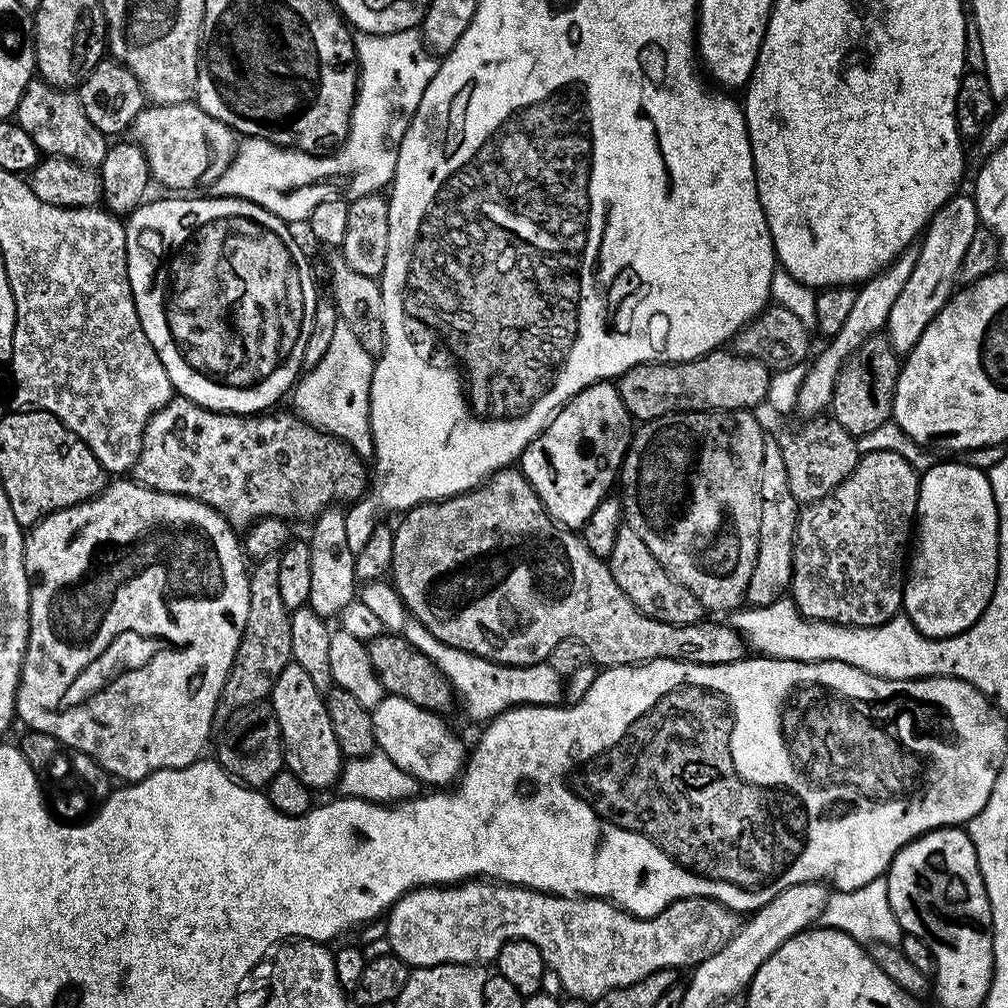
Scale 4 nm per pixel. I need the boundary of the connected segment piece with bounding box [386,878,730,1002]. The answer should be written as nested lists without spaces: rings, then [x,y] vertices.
[[[473,878],[458,884],[413,888],[406,892],[387,913],[386,937],[392,947],[391,955],[412,968],[429,968],[435,964],[484,966],[487,960],[488,963],[495,961],[498,950],[502,950],[507,940],[529,940],[538,946],[550,971],[558,974],[560,987],[569,997],[594,1002],[610,990],[630,986],[664,968],[691,969],[726,946],[726,942],[730,942],[728,928],[724,928],[724,932],[716,928],[716,908],[712,908],[712,924],[708,924],[709,901],[705,896],[676,900],[657,916],[643,920],[616,907],[611,900],[597,900],[595,896],[553,896],[551,892],[535,892],[532,888]]]

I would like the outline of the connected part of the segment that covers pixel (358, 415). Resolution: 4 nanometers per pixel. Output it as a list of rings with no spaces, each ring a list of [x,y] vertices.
[[[339,322],[334,327],[334,338],[322,360],[299,377],[291,393],[292,400],[296,403],[295,411],[303,419],[329,432],[331,436],[345,440],[362,458],[372,456],[370,386],[373,367],[373,353],[364,349],[348,324]]]

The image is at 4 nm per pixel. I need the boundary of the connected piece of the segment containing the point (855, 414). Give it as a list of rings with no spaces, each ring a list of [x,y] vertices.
[[[873,334],[849,360],[834,382],[834,394],[830,415],[854,437],[870,434],[878,426],[892,420],[892,399],[902,367],[901,357],[892,349],[892,344],[883,335]]]

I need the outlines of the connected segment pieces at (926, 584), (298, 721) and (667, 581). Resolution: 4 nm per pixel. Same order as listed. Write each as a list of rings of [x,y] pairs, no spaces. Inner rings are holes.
[[[961,462],[933,463],[922,472],[914,525],[914,551],[906,568],[903,615],[931,640],[945,640],[970,630],[982,618],[996,589],[1000,565],[1000,519],[988,473]]]
[[[288,664],[270,697],[272,713],[280,727],[280,741],[284,743],[284,768],[293,772],[307,788],[319,790],[337,783],[340,769],[346,763],[346,757],[340,751],[338,738],[334,738],[334,726],[330,726],[330,714],[322,689],[314,686],[314,681],[302,666]]]
[[[622,526],[617,530],[613,552],[606,559],[610,574],[614,574],[614,582],[622,586],[622,594],[626,594],[626,598],[630,598],[630,602],[634,602],[634,606],[638,606],[642,614],[658,622],[666,622],[674,626],[699,624],[706,616],[702,602],[663,569],[654,548],[648,544],[651,543],[630,527]]]

